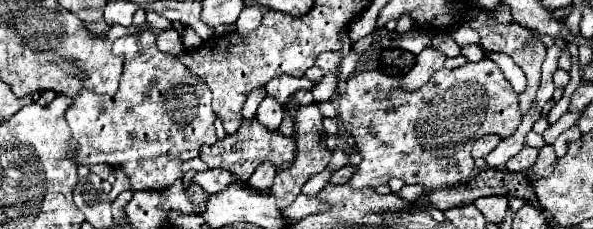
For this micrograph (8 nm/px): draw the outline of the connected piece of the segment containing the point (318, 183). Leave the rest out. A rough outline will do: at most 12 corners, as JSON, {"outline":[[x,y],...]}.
{"outline":[[325,168],[319,176],[313,176],[303,192],[315,196],[329,182],[333,170]]}

